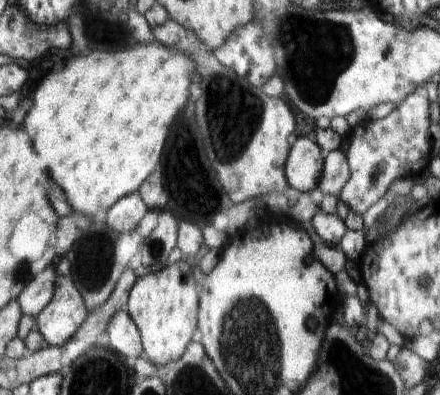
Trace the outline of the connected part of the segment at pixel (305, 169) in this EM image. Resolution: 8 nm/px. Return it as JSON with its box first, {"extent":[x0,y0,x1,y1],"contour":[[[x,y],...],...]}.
{"extent":[286,137,324,192],"contour":[[[299,137],[289,151],[286,168],[289,186],[300,192],[315,189],[319,185],[319,169],[324,172],[319,147],[309,137]]]}

